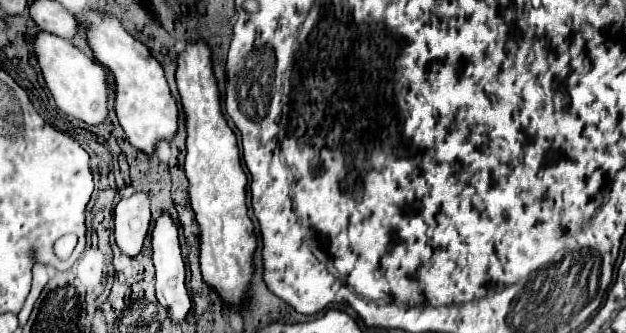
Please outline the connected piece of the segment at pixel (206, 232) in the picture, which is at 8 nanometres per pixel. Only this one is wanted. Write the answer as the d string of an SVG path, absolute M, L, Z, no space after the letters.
M195 42L179 54L177 62L177 88L187 128L185 172L189 178L191 206L201 226L201 272L205 282L221 294L223 302L235 306L241 304L253 276L251 256L255 252L255 232L253 222L247 216L247 176L241 170L237 138L221 114L211 50L205 42Z

